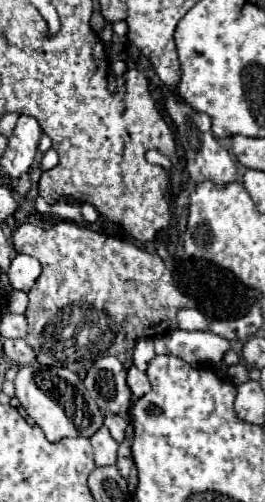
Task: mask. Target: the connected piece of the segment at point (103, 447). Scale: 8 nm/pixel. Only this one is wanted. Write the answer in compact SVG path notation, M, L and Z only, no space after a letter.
M100 427L92 437L92 447L94 447L94 461L98 467L102 465L114 465L116 463L116 451L118 443L112 439L110 431L106 427Z

